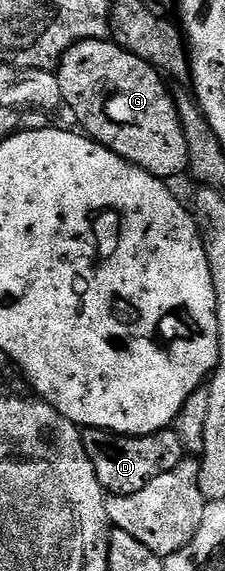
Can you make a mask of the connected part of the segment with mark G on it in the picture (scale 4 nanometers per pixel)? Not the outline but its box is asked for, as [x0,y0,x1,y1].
[58,39,190,181]

